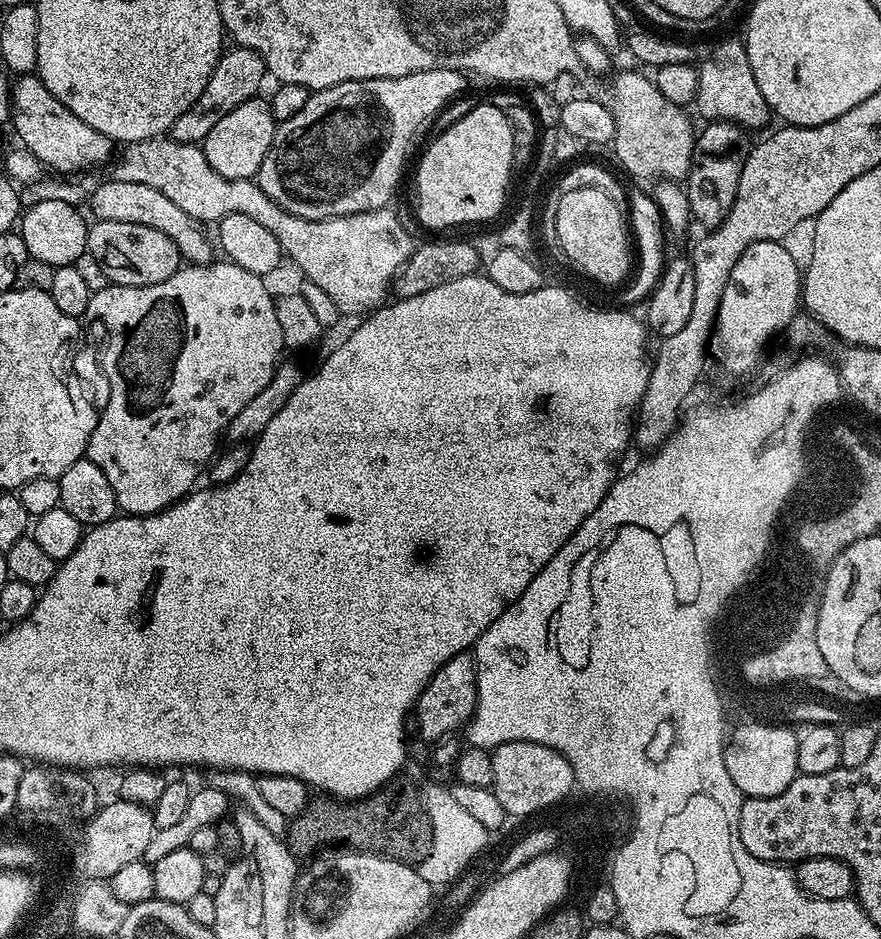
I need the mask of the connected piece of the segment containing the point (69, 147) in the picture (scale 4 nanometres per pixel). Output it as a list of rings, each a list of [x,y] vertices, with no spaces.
[[[24,74],[20,81],[12,84],[11,127],[16,127],[20,135],[19,143],[38,158],[45,169],[53,168],[53,173],[84,172],[87,168],[96,168],[99,164],[107,165],[114,156],[114,141],[106,134],[86,126],[78,114],[66,110],[50,90],[35,74]]]

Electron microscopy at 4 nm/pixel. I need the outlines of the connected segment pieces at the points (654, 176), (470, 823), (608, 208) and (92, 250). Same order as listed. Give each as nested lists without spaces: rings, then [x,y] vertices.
[[[618,72],[611,77],[613,80],[608,84],[608,93],[603,93],[602,99],[607,104],[616,127],[614,149],[616,148],[616,156],[620,159],[621,166],[630,175],[637,176],[640,180],[648,180],[647,182],[683,181],[688,175],[688,167],[692,161],[692,142],[694,139],[694,128],[692,132],[692,124],[688,121],[687,114],[684,113],[687,111],[681,105],[666,102],[666,98],[662,98],[662,94],[658,94],[655,83],[649,77],[647,80],[642,73]]]
[[[430,785],[422,792],[422,803],[432,814],[434,841],[432,856],[424,864],[424,881],[433,886],[449,885],[461,876],[482,853],[488,831],[460,807],[447,787]]]
[[[575,190],[560,193],[560,196],[557,236],[563,258],[568,259],[582,275],[600,284],[623,285],[629,279],[634,256],[630,251],[629,225],[622,208],[599,190]]]
[[[96,220],[88,229],[87,255],[93,256],[102,266],[109,281],[122,286],[150,286],[158,282],[166,282],[182,266],[182,257],[178,246],[162,230],[154,230],[150,226],[142,226],[134,222],[102,222]]]

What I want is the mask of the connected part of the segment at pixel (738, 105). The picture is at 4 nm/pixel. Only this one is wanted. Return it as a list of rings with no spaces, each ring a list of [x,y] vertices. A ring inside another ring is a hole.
[[[743,39],[724,40],[709,54],[708,60],[699,61],[694,108],[705,116],[705,121],[726,120],[745,130],[760,128],[770,120],[770,109],[766,98],[762,98],[762,90],[758,90],[758,82],[754,82],[754,70],[750,70]]]

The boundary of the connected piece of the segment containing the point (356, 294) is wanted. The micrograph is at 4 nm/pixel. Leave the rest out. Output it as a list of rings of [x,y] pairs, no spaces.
[[[157,138],[124,144],[121,149],[121,152],[119,149],[118,155],[111,161],[111,179],[118,182],[142,182],[142,186],[150,186],[160,191],[165,198],[170,198],[170,202],[175,202],[180,209],[186,210],[190,218],[201,222],[207,220],[219,222],[222,218],[226,218],[226,214],[246,214],[246,218],[254,218],[254,222],[266,226],[266,230],[270,230],[270,234],[278,238],[281,253],[287,259],[289,256],[300,267],[301,274],[320,291],[317,293],[334,302],[345,317],[363,318],[381,307],[389,299],[393,280],[412,253],[414,239],[412,240],[411,234],[404,229],[403,222],[392,213],[391,207],[379,208],[373,212],[331,216],[325,220],[307,220],[282,210],[282,206],[275,204],[260,189],[255,179],[222,178],[222,174],[218,174],[214,166],[206,162],[206,154],[200,144],[179,144],[177,140],[171,138]]]

